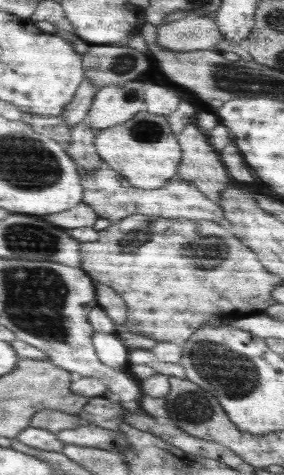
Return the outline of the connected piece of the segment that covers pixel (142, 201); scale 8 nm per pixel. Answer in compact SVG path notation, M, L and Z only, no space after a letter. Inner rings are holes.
M107 164L100 165L96 170L85 170L77 167L81 185L85 189L85 203L93 207L93 211L99 217L105 217L109 221L119 221L123 217L143 213L143 215L159 215L159 217L179 217L201 221L203 219L219 222L223 217L223 211L209 201L201 191L197 191L187 181L169 181L161 189L137 189L129 185L127 180ZM85 173L85 177L83 177ZM101 207L101 209L99 209Z

